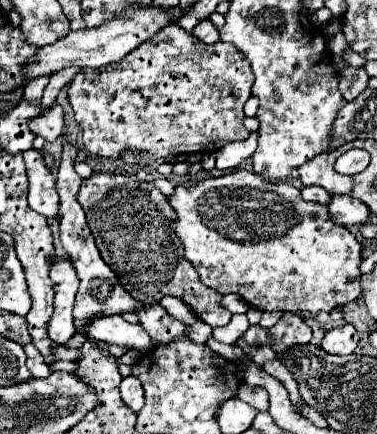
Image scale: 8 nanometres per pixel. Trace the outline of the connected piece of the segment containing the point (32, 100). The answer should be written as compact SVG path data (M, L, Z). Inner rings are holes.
M41 76L37 80L29 80L25 84L25 88L23 88L23 98L21 100L29 100L29 104L37 104L39 106L47 82L49 82L49 76Z

